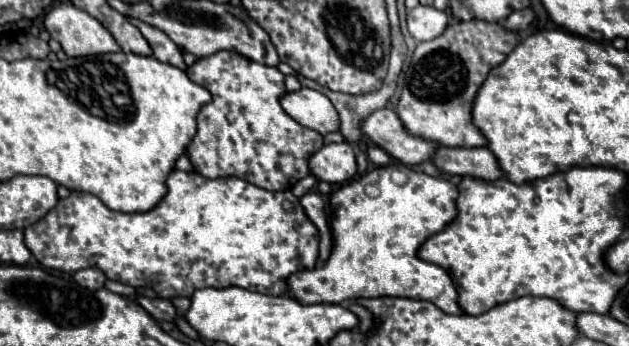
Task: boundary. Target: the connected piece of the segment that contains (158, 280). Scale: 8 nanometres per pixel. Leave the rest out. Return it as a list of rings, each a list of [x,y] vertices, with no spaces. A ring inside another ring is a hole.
[[[179,169],[167,179],[165,199],[147,213],[111,211],[95,195],[71,191],[71,195],[61,199],[43,219],[25,229],[25,243],[43,267],[65,273],[97,267],[105,271],[107,279],[131,287],[149,287],[161,299],[189,299],[197,289],[225,289],[233,285],[265,295],[285,295],[289,291],[287,277],[297,271],[313,269],[319,255],[319,231],[291,191],[271,193],[241,177],[207,179],[199,173],[185,173]],[[285,199],[293,203],[291,213],[285,213],[281,207]]]

